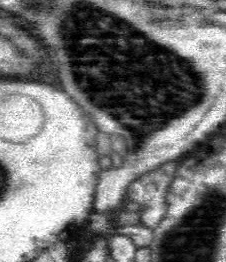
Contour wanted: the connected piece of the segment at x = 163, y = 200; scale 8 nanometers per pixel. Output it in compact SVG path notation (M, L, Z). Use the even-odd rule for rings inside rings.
M179 160L162 164L157 170L142 175L128 189L126 201L143 205L139 211L140 221L148 227L155 228L166 217L167 198L178 164Z

